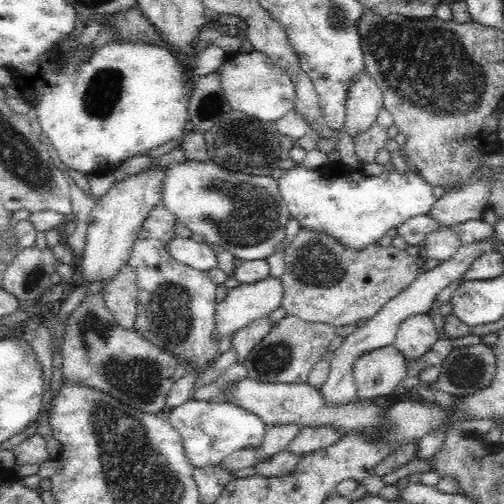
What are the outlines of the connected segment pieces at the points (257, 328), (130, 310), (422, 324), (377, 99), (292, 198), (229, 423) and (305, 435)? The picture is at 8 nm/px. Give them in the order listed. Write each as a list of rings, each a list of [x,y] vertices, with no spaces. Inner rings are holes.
[[[263,317],[240,328],[232,338],[231,350],[238,354],[238,357],[235,356],[235,362],[240,363],[248,358],[249,352],[270,333],[273,326],[268,317]]]
[[[126,263],[105,284],[103,298],[120,327],[132,329],[137,318],[136,272]]]
[[[418,314],[404,320],[398,329],[393,346],[408,361],[419,361],[439,340],[436,326],[429,314]]]
[[[364,72],[362,77],[351,83],[347,93],[345,132],[351,138],[364,134],[370,124],[374,124],[377,116],[385,108],[384,95],[378,88],[376,81]]]
[[[303,164],[296,165],[288,170],[284,170],[277,180],[280,194],[287,207],[291,218],[299,222],[300,227],[312,228],[314,231],[326,231],[344,246],[353,247],[356,250],[378,244],[378,241],[386,236],[386,232],[392,227],[397,227],[401,222],[427,214],[434,204],[436,198],[432,193],[433,186],[426,184],[426,181],[412,170],[406,174],[400,174],[396,170],[384,172],[380,176],[362,176],[362,172],[354,170],[352,174],[342,174],[342,176],[320,176],[316,178],[316,172],[307,169]]]
[[[188,399],[165,415],[173,429],[181,436],[184,452],[190,464],[196,468],[222,463],[232,452],[254,447],[260,449],[268,428],[252,412],[239,408],[230,402]]]
[[[302,427],[290,441],[288,451],[306,456],[315,450],[338,442],[344,434],[328,427]]]

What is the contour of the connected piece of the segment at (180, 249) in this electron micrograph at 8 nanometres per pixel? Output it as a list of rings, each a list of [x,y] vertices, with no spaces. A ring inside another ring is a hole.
[[[174,237],[168,242],[167,251],[176,261],[198,271],[208,271],[217,266],[216,253],[210,244],[194,241],[190,237]]]

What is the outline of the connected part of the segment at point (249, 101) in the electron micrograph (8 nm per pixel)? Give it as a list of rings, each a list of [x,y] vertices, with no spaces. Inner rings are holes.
[[[236,52],[218,68],[221,90],[232,111],[240,111],[248,116],[255,116],[262,122],[280,120],[289,110],[294,109],[295,86],[288,74],[284,73],[269,56],[258,52]]]

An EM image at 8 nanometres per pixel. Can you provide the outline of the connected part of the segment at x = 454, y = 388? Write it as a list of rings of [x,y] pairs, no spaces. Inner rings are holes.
[[[484,343],[454,348],[441,364],[436,390],[464,397],[488,388],[496,374],[495,355]]]

